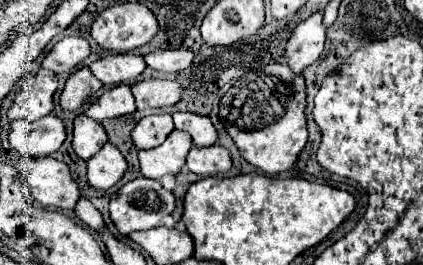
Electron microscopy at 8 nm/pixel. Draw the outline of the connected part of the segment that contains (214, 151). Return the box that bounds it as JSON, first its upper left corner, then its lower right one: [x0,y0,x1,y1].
[187,144,233,176]

